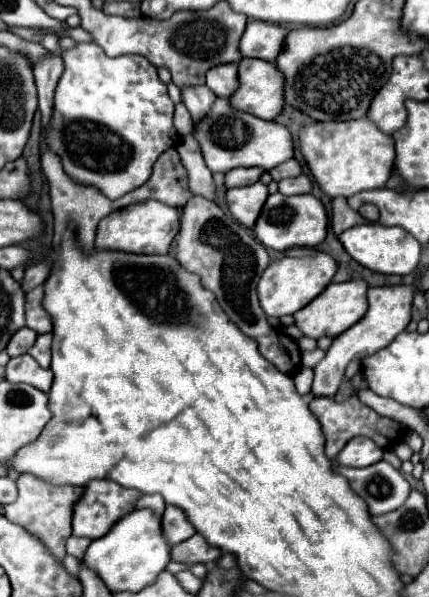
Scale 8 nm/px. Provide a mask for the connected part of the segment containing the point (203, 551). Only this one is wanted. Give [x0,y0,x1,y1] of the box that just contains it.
[171,533,221,565]

